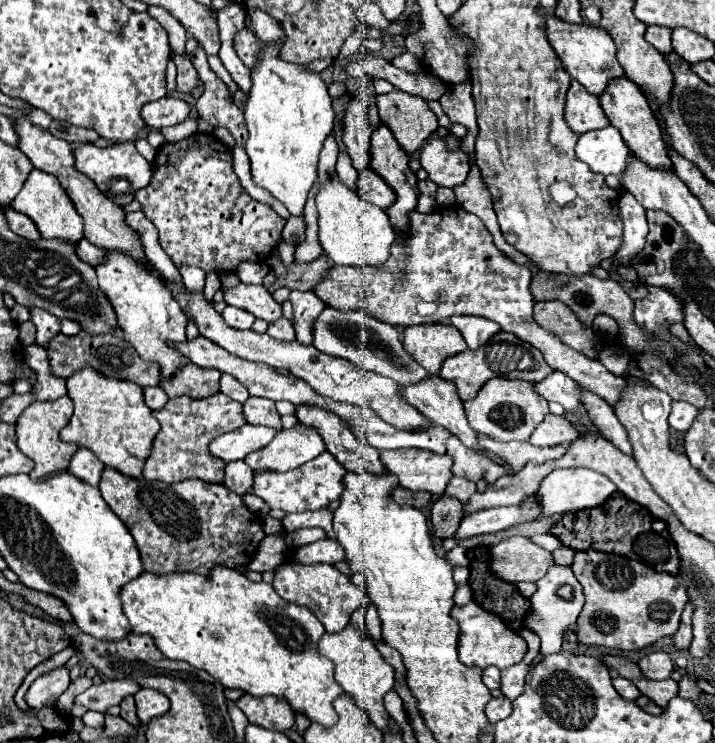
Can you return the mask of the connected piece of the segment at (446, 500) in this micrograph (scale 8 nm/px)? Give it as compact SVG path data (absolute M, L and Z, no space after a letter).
M441 496L431 508L431 532L435 538L453 538L463 518L463 504L457 498Z

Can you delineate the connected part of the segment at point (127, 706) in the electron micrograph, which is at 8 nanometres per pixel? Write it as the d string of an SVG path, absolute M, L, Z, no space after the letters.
M129 696L121 704L121 718L127 720L131 726L141 726L141 720L137 718L137 712L135 712L135 700Z

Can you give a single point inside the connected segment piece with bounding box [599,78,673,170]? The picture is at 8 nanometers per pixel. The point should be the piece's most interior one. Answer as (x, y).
(626, 107)

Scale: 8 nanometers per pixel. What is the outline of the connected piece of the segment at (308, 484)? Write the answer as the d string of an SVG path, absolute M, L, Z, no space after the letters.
M331 452L319 454L315 460L285 472L285 474L275 474L275 472L261 472L255 474L255 484L253 484L253 494L263 498L271 508L281 508L285 512L305 512L305 510L319 510L333 500L339 500L343 492L343 476L347 470L331 456Z

